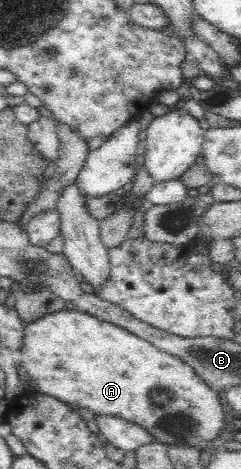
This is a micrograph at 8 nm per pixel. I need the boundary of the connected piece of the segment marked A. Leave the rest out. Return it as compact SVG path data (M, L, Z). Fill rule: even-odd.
M62 309L58 310L58 312L52 312L52 314L45 314L35 322L24 323L24 326L22 347L16 353L20 354L20 366L25 370L25 376L28 378L28 381L37 387L35 392L51 396L52 398L56 398L68 404L76 404L79 407L88 408L88 410L95 415L123 418L128 422L145 428L158 443L164 443L165 445L177 444L178 446L193 446L201 451L205 451L206 446L210 446L210 442L214 442L214 438L218 436L220 429L224 428L224 412L222 411L221 394L213 392L209 386L202 382L200 377L190 369L190 366L186 366L185 363L181 362L178 358L157 350L152 344L149 344L148 341L115 326L115 324L99 320L84 311Z

